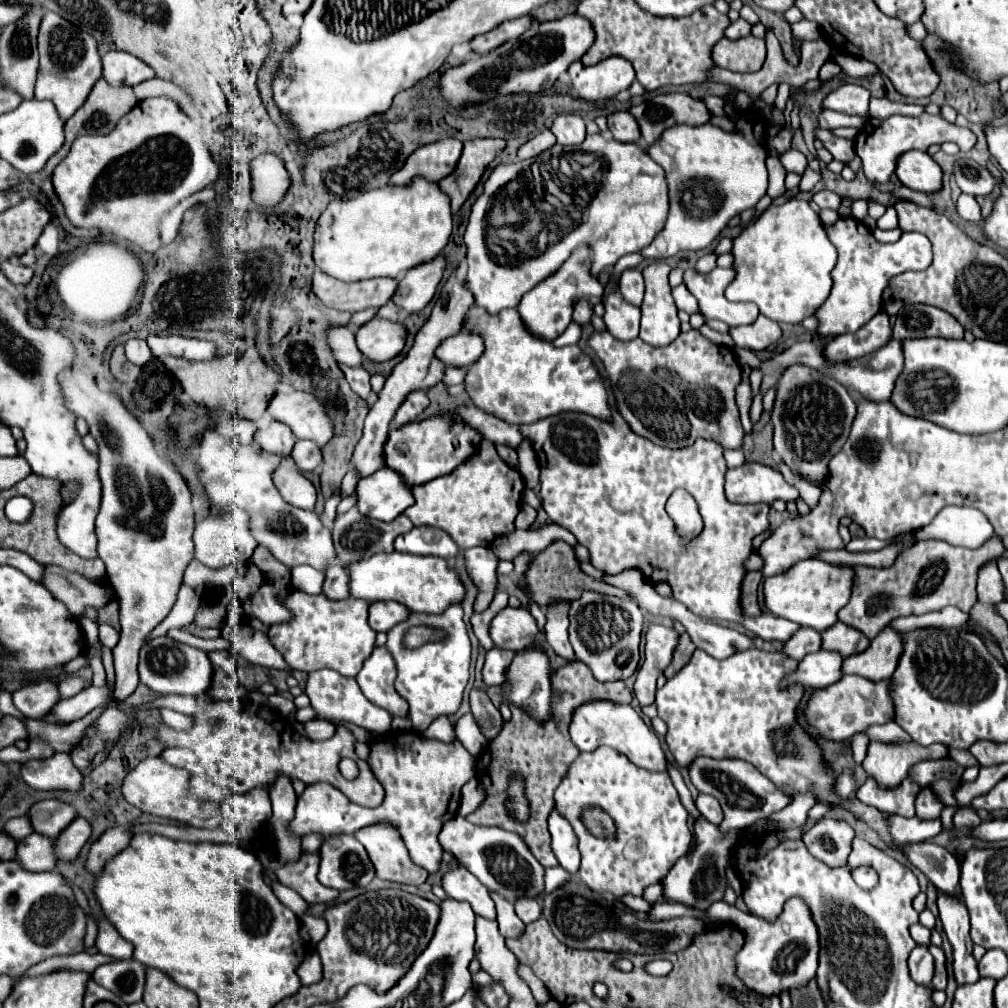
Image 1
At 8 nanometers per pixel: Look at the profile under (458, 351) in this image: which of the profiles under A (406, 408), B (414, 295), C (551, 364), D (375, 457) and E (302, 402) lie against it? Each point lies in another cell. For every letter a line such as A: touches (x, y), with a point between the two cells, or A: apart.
A: apart
B: apart
C: touches (483, 344)
D: touches (441, 342)
E: apart

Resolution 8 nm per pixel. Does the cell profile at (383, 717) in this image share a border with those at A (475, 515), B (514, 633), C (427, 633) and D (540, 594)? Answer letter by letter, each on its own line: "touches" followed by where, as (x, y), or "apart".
A: apart
B: apart
C: apart
D: apart

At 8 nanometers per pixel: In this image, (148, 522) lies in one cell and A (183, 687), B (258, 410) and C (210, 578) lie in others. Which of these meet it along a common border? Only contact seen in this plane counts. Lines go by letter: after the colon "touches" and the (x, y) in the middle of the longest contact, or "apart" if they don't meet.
A: touches (138, 662)
B: apart
C: touches (184, 570)

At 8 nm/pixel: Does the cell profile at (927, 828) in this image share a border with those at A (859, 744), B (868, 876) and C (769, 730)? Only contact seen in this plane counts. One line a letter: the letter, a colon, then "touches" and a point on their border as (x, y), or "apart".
A: apart
B: apart
C: touches (896, 840)

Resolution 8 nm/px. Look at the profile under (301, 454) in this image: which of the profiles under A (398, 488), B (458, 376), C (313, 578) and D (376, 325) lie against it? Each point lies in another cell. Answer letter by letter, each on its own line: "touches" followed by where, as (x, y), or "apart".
A: apart
B: apart
C: apart
D: apart

